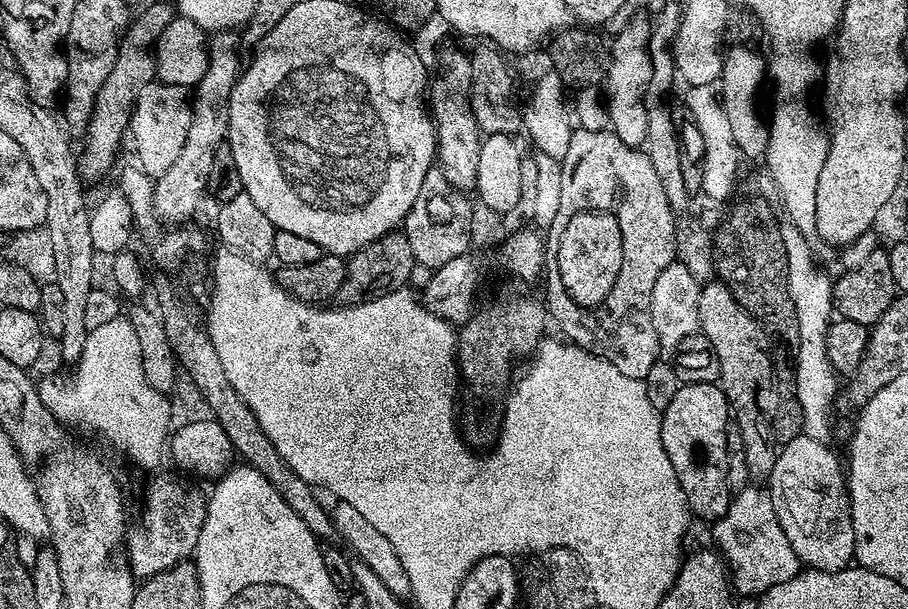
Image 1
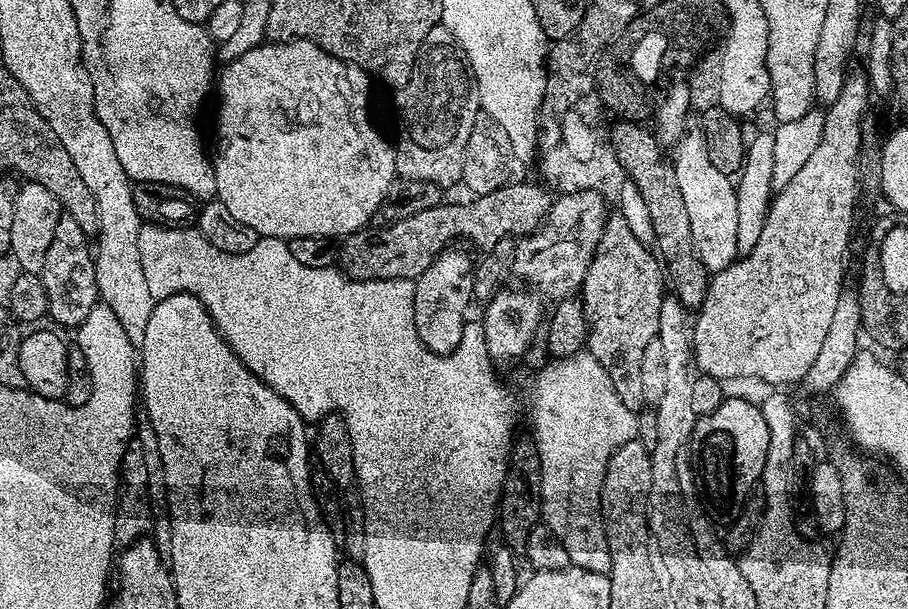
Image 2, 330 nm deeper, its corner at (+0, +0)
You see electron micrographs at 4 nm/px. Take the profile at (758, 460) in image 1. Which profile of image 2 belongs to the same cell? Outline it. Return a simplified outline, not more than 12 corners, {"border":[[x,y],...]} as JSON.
{"border":[[621,119],[610,149],[642,194],[671,295],[699,309],[710,273],[659,140]]}

